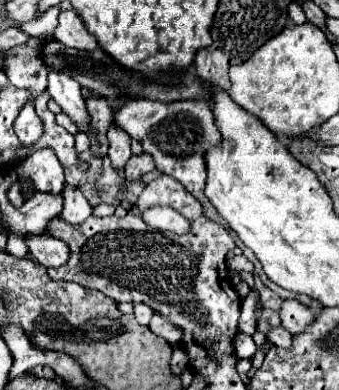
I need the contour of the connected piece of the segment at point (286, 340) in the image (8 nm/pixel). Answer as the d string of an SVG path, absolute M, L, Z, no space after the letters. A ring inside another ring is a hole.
M282 326L270 328L268 334L266 334L266 338L268 338L272 344L282 346L282 348L290 348L290 346L292 346L292 334L290 334L288 330L284 330Z

